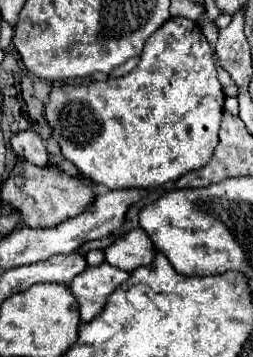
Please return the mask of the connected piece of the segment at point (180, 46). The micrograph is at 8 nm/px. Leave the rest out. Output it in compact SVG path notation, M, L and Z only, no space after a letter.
M170 18L164 26L160 26L146 42L144 52L140 56L140 64L128 72L122 78L108 78L106 82L90 82L90 84L64 84L64 86L54 86L50 92L50 102L46 104L46 120L52 128L54 138L58 138L58 144L62 148L62 156L70 160L78 172L86 178L90 178L96 184L102 184L110 190L122 190L122 188L160 188L168 182L176 182L180 176L202 168L208 160L210 154L214 152L214 146L218 144L218 128L220 128L220 118L222 118L222 106L224 106L224 92L222 86L216 78L216 68L214 68L214 58L212 50L206 42L206 36L202 34L202 26L198 22L192 22L188 18Z

